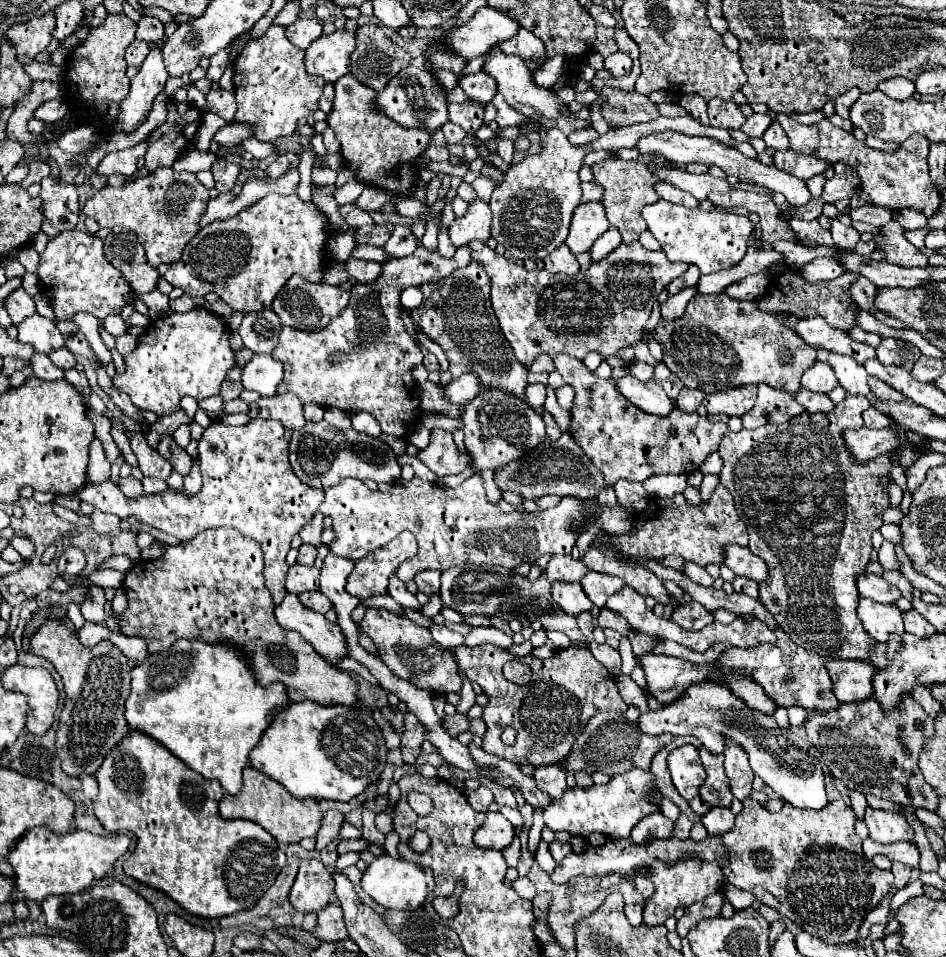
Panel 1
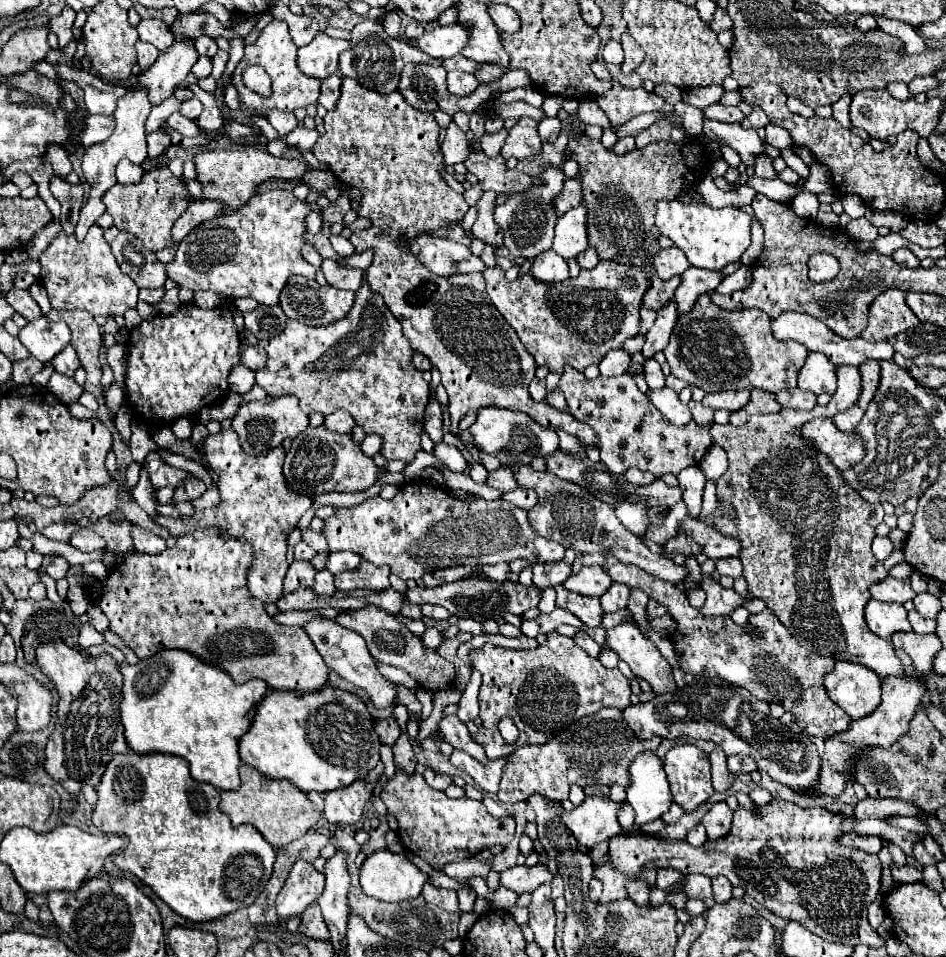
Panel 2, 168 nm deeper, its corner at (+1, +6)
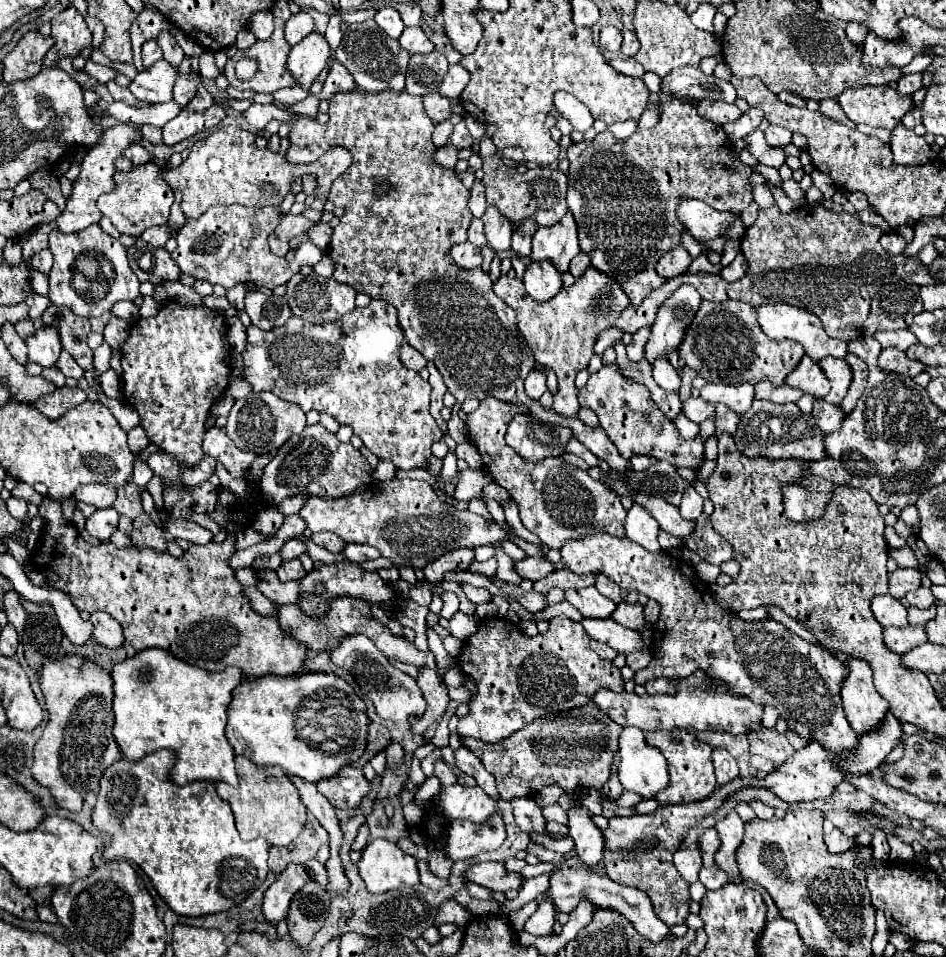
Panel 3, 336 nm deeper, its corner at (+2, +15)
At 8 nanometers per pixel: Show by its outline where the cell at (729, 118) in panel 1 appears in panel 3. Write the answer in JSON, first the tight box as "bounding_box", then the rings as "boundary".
{"bounding_box":[698,101,742,125],"boundary":[[[700,101],[698,113],[716,125],[726,125],[728,121],[736,121],[742,115],[734,103],[730,105],[724,101]]]}

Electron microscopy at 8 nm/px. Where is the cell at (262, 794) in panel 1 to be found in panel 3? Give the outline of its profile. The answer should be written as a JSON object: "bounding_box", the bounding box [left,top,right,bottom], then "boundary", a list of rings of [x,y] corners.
{"bounding_box":[216,755,308,847],"boundary":[[[242,755],[236,757],[236,771],[240,777],[240,785],[236,789],[230,787],[228,783],[216,783],[216,789],[220,799],[230,803],[240,837],[244,841],[264,837],[270,845],[280,847],[292,843],[306,825],[308,809],[298,797],[298,789],[290,781],[290,777],[278,767],[258,767]]]}

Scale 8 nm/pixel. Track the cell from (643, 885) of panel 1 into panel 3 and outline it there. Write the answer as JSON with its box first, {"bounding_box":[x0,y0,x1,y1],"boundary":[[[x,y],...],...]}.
{"bounding_box":[674,843,702,885],"boundary":[[[694,843],[690,847],[680,847],[674,853],[674,865],[678,873],[684,877],[688,885],[698,881],[698,873],[702,869],[702,855],[700,855],[700,845]]]}

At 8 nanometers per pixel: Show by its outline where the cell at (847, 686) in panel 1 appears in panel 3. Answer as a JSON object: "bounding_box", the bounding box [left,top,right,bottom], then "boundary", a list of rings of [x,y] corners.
{"bounding_box":[840,659,888,735],"boundary":[[[848,659],[846,667],[848,675],[840,689],[842,707],[852,729],[862,735],[882,721],[888,709],[888,701],[876,691],[872,683],[872,669],[866,665],[866,661]]]}

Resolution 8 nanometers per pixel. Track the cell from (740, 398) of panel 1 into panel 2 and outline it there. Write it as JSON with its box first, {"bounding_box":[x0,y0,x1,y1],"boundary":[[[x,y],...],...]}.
{"bounding_box":[703,390,749,412],"boundary":[[[741,390],[741,392],[715,392],[715,394],[705,394],[705,398],[703,398],[703,406],[709,406],[713,410],[725,408],[729,412],[741,410],[747,402],[749,402],[749,392],[747,390]]]}

